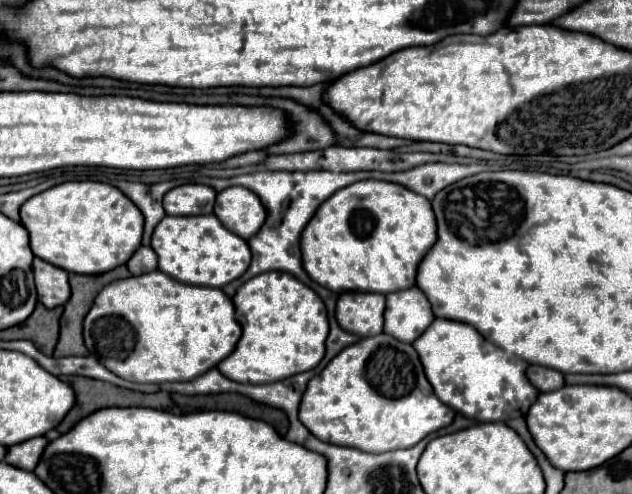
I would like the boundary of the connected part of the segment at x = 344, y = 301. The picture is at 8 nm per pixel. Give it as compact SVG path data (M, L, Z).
M345 292L337 300L337 322L357 336L377 336L383 332L385 296L371 292Z

